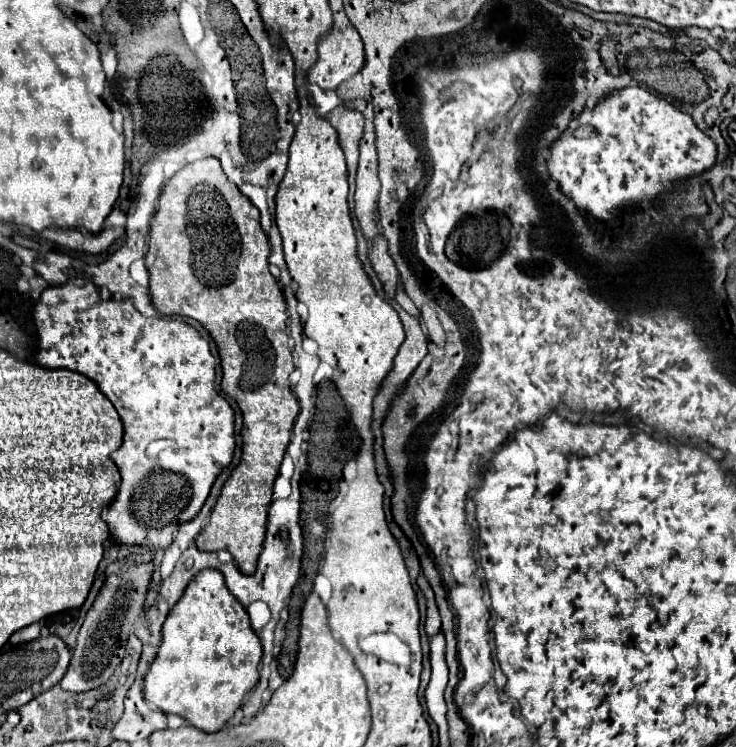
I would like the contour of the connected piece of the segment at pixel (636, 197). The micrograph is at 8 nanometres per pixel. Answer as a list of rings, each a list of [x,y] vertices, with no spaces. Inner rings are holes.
[[[627,87],[603,99],[591,113],[585,109],[553,143],[549,173],[563,193],[593,219],[619,223],[625,207],[649,205],[661,191],[673,189],[673,181],[713,167],[715,157],[715,143],[695,127],[689,115],[647,89]],[[579,125],[591,125],[595,133],[587,139],[573,139]]]

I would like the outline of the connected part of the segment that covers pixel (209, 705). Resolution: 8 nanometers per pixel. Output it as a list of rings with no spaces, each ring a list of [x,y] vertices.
[[[203,569],[187,585],[181,601],[169,611],[163,625],[163,639],[155,661],[145,675],[145,701],[165,713],[175,713],[203,731],[219,731],[225,721],[241,707],[245,693],[259,681],[257,663],[261,659],[261,643],[251,627],[245,607],[229,593],[217,569]]]

